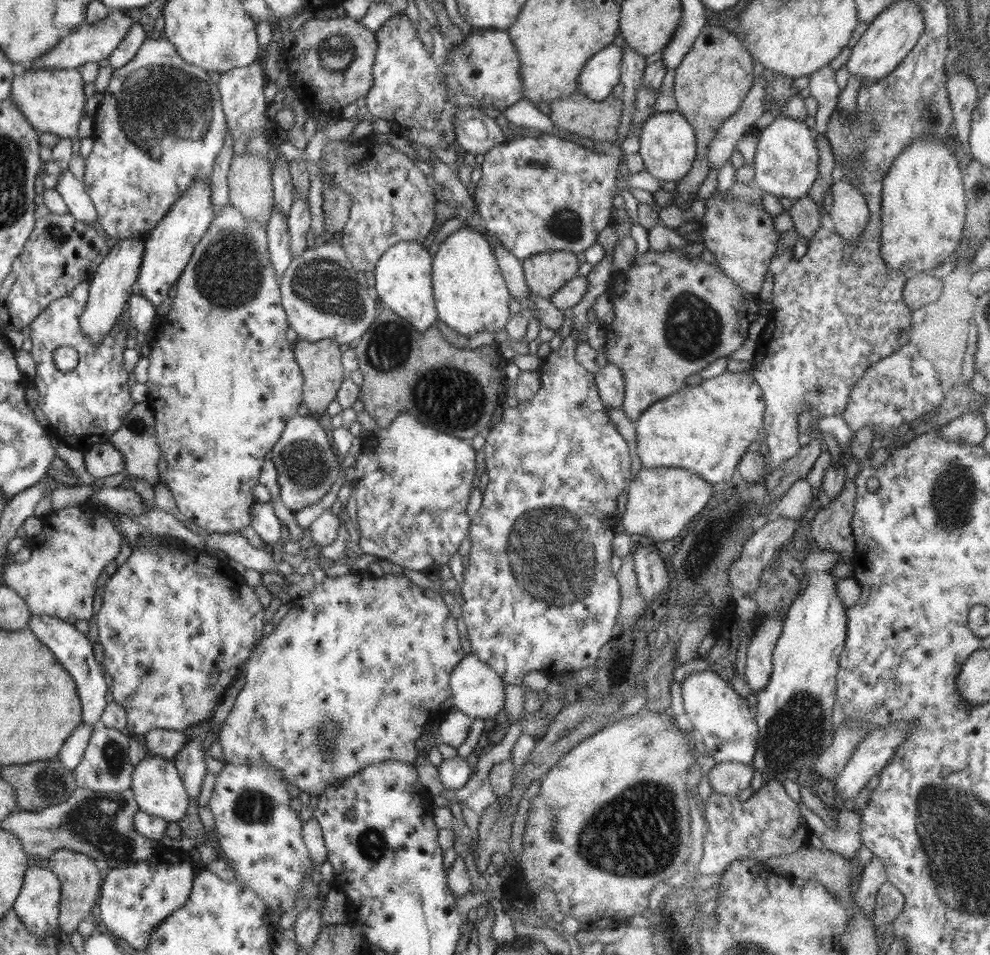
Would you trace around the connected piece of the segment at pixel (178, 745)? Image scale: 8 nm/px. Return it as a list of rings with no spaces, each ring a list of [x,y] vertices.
[[[156,729],[140,739],[145,748],[155,756],[173,760],[174,756],[185,748],[188,737],[186,732]]]

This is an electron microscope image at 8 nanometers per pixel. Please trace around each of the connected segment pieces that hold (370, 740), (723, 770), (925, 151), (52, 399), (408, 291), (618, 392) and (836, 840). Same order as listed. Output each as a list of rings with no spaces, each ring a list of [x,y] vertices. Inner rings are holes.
[[[358,573],[354,574],[344,574],[338,577],[328,577],[320,583],[316,584],[314,590],[303,596],[302,598],[297,598],[291,601],[291,610],[286,613],[286,615],[280,620],[278,625],[275,625],[274,630],[269,636],[261,637],[257,644],[251,651],[251,656],[249,660],[245,662],[243,667],[243,675],[246,677],[246,684],[240,692],[236,702],[234,702],[234,707],[228,714],[226,720],[222,723],[221,732],[215,734],[213,732],[212,738],[215,740],[218,738],[223,751],[223,758],[226,763],[232,763],[244,766],[266,766],[275,768],[281,772],[282,778],[285,780],[287,786],[293,785],[297,786],[302,793],[307,793],[310,796],[320,796],[324,792],[328,785],[335,785],[336,783],[341,783],[345,781],[349,776],[355,775],[361,768],[368,766],[369,764],[381,763],[383,760],[394,759],[403,762],[407,765],[414,765],[414,762],[418,756],[420,749],[416,749],[414,745],[416,740],[419,739],[422,734],[426,731],[426,727],[430,725],[433,721],[439,721],[445,716],[445,711],[442,710],[442,702],[448,702],[452,698],[452,690],[450,689],[450,674],[454,671],[454,668],[458,666],[459,662],[463,660],[466,653],[462,650],[461,640],[459,637],[458,627],[456,624],[456,619],[451,615],[448,605],[444,602],[441,593],[432,591],[428,588],[422,588],[419,585],[412,583],[408,577],[405,575],[395,576],[393,574],[384,573],[383,576],[376,577],[375,575],[366,574],[366,576],[359,576]]]
[[[739,762],[716,763],[708,774],[708,782],[715,793],[737,797],[750,786],[754,771],[752,765]]]
[[[921,136],[895,158],[883,181],[881,193],[883,232],[880,244],[882,257],[886,265],[903,272],[908,279],[917,273],[930,273],[951,255],[956,254],[966,227],[963,171],[958,167],[958,161],[952,151],[946,147],[945,140],[937,136]]]
[[[88,281],[81,282],[68,296],[53,300],[26,331],[32,341],[29,353],[35,360],[35,376],[31,379],[38,391],[37,405],[58,434],[60,442],[83,452],[93,444],[108,442],[109,436],[122,426],[125,416],[136,404],[130,397],[130,373],[124,369],[122,360],[128,336],[122,320],[116,331],[106,336],[102,352],[80,328],[80,315],[88,302],[89,288]],[[59,346],[71,346],[78,351],[78,366],[74,370],[62,372],[56,368],[52,352]]]
[[[403,241],[392,246],[375,268],[374,286],[379,304],[410,323],[418,332],[430,329],[438,319],[431,287],[432,267],[433,258],[429,254],[429,248],[422,243]]]
[[[610,361],[595,372],[595,385],[605,406],[620,408],[623,405],[625,380],[622,371]]]
[[[842,809],[837,816],[837,826],[834,834],[827,838],[828,851],[837,852],[846,859],[854,861],[857,856],[858,849],[861,847],[860,821],[859,811]]]

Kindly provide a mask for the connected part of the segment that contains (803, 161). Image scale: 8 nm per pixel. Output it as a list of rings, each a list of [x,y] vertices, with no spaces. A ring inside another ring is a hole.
[[[778,117],[761,130],[754,158],[754,184],[764,193],[790,200],[805,197],[818,177],[819,150],[802,120]]]

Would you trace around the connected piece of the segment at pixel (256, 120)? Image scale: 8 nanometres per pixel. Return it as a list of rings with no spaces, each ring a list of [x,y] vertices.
[[[254,62],[245,67],[236,67],[236,68],[233,68],[232,70],[227,70],[226,72],[221,73],[221,77],[220,77],[217,85],[218,85],[220,94],[221,94],[221,103],[222,103],[223,113],[225,114],[225,119],[227,122],[227,128],[232,133],[234,142],[236,140],[238,140],[239,138],[242,138],[242,136],[246,136],[246,138],[249,138],[246,141],[246,144],[247,144],[247,142],[250,139],[253,139],[255,136],[257,136],[256,133],[259,130],[262,130],[262,128],[264,128],[264,112],[266,110],[266,107],[268,107],[268,104],[266,103],[266,98],[264,97],[263,90],[264,90],[264,86],[265,86],[266,82],[268,82],[268,80],[269,79],[266,77],[266,75],[264,75],[264,72],[262,71],[262,68],[260,67],[259,62]]]

